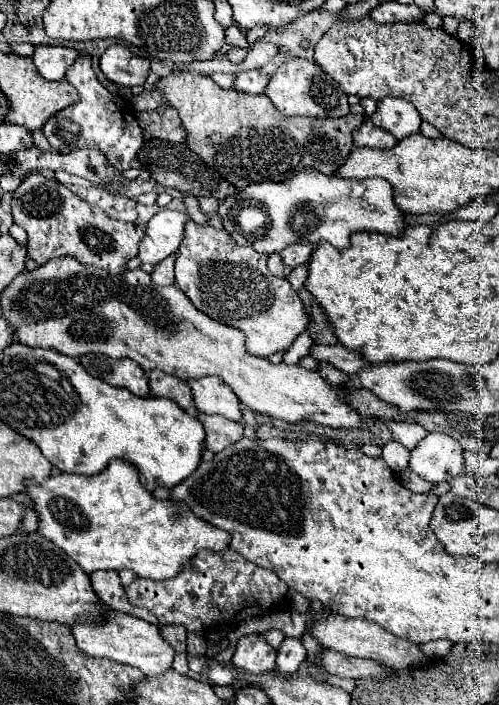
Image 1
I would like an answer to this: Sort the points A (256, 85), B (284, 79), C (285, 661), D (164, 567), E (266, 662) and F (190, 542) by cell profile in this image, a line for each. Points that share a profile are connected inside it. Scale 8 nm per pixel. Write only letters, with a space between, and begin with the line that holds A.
A
B
C
D F
E

